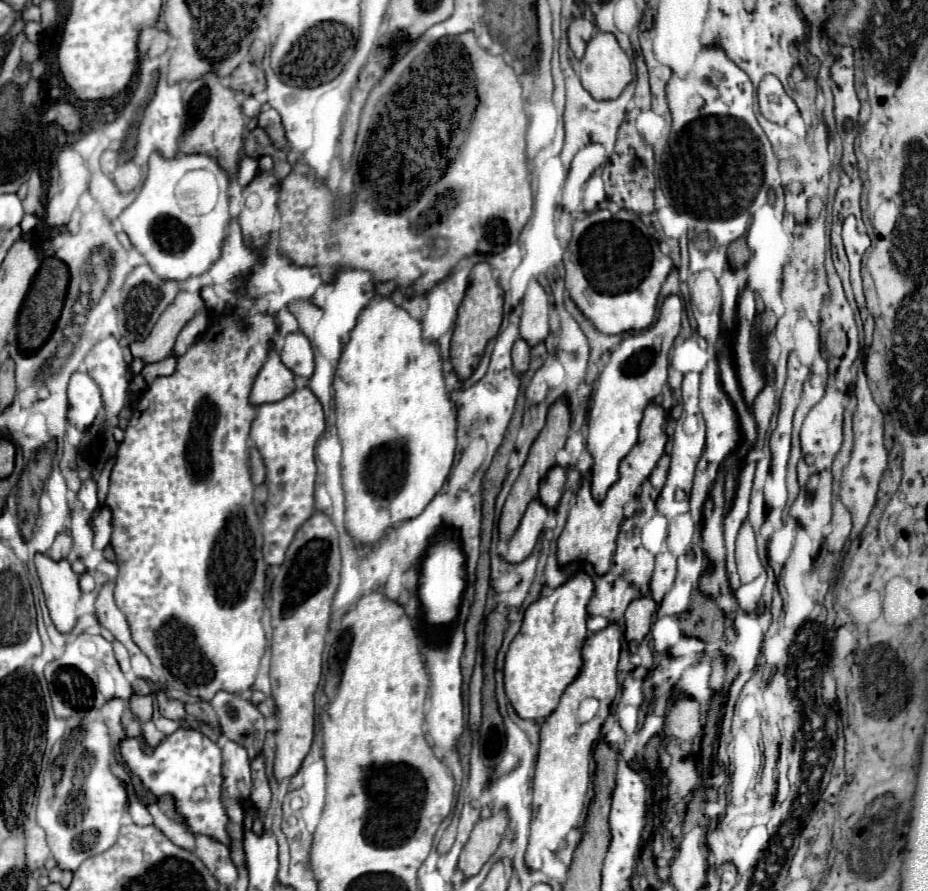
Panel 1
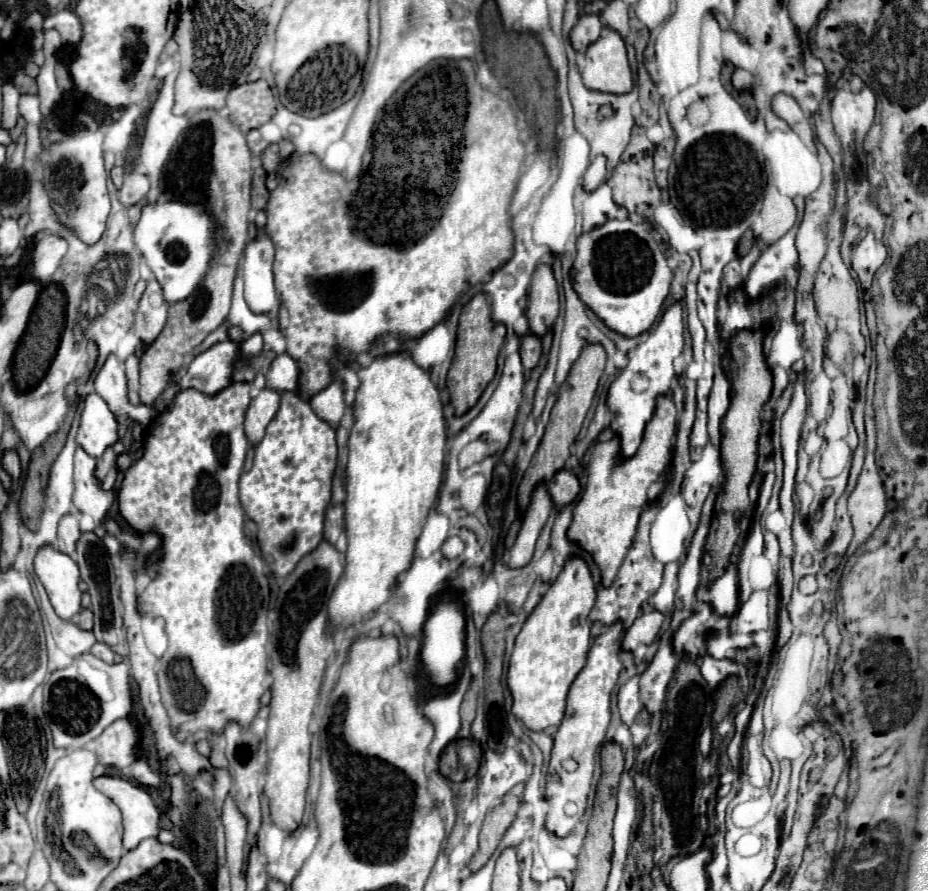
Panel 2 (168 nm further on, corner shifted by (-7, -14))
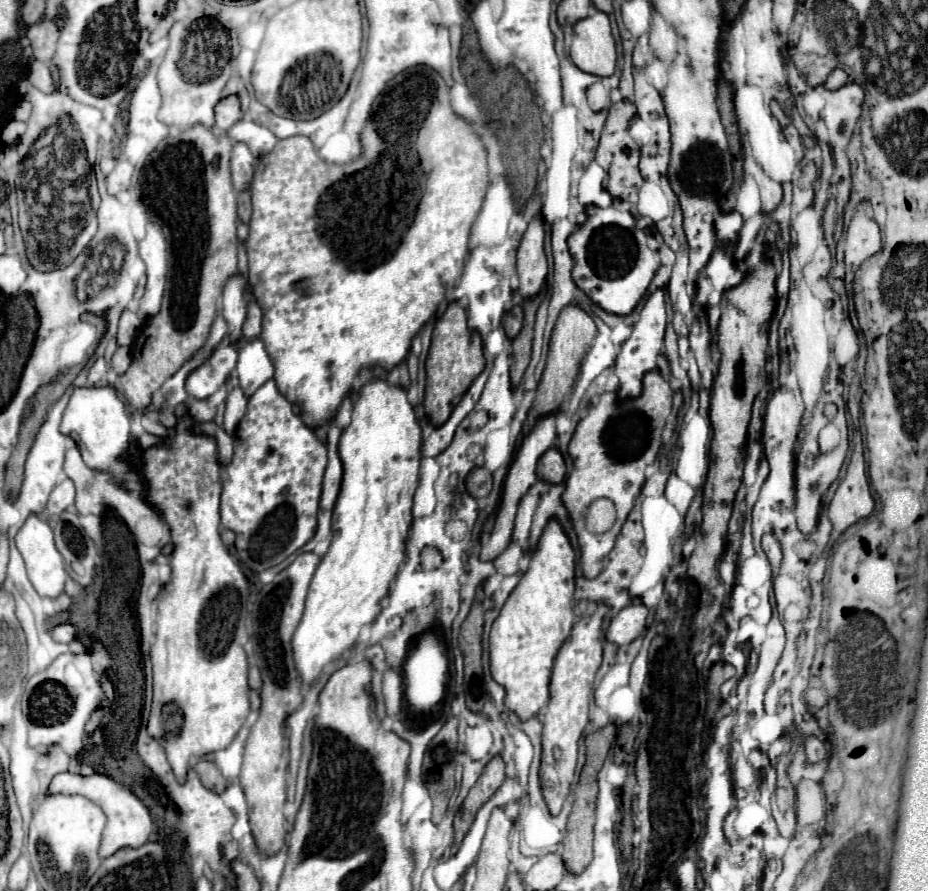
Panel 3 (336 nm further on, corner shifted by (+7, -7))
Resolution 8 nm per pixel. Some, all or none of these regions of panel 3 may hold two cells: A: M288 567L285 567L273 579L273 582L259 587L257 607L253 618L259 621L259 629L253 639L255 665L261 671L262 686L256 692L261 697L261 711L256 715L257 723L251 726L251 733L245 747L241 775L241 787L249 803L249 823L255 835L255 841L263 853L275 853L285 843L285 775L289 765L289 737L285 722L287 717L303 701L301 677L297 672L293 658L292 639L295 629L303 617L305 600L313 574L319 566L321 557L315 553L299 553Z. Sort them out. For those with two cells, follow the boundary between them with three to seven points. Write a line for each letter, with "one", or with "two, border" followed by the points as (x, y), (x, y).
A: one

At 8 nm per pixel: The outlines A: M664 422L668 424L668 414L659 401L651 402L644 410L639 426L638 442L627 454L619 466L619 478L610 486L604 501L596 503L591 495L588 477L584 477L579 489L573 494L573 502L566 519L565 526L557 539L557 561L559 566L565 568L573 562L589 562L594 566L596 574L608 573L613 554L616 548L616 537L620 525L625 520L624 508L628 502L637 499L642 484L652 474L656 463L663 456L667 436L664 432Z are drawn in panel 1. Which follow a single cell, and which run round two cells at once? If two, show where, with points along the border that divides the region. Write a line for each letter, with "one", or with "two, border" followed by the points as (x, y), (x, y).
A: one

